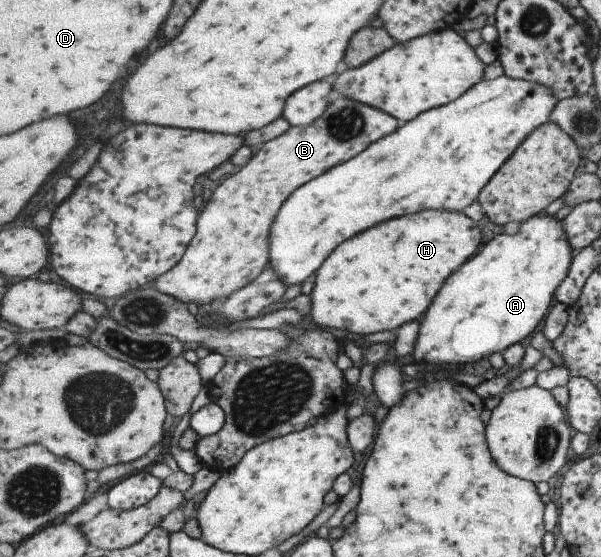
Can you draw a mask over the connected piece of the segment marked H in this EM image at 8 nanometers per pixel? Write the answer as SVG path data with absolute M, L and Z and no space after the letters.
M424 210L394 218L344 242L324 262L310 294L310 317L317 327L369 335L396 332L402 324L420 318L443 285L482 244L482 230L466 214Z

